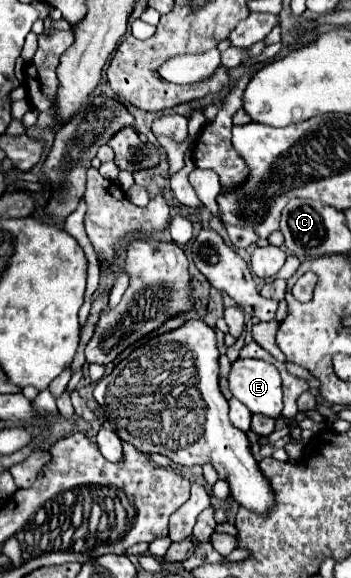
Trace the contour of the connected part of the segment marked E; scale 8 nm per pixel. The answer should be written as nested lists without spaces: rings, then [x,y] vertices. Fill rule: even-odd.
[[[235,359],[229,371],[229,391],[251,413],[275,419],[283,409],[279,371],[261,359]]]

